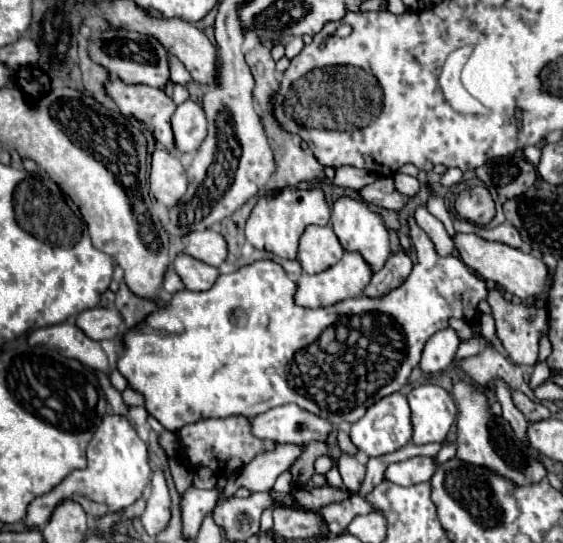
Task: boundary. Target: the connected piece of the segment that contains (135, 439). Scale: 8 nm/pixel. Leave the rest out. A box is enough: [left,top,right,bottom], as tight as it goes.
[23,413,151,527]

